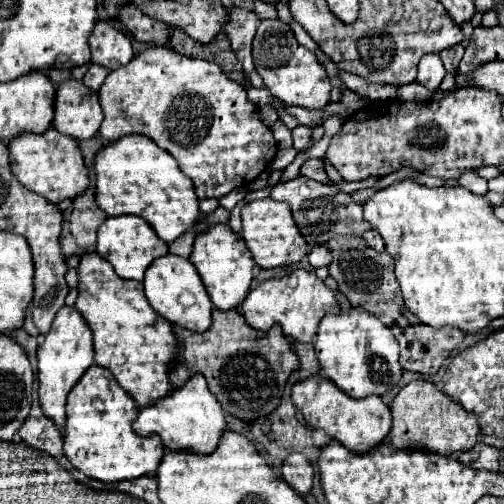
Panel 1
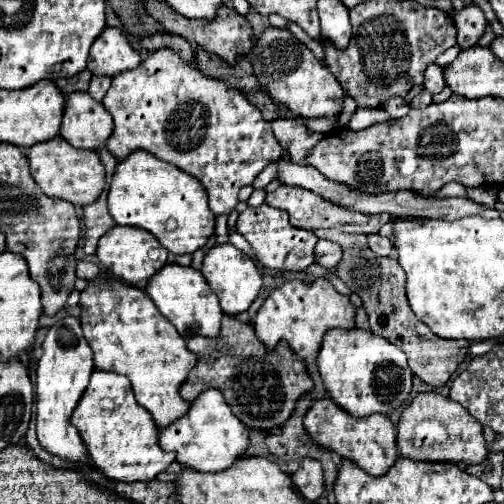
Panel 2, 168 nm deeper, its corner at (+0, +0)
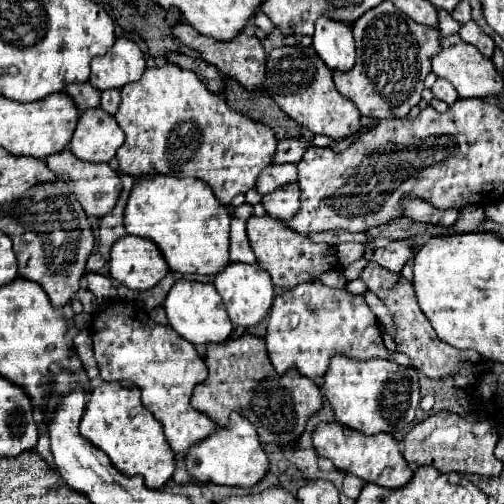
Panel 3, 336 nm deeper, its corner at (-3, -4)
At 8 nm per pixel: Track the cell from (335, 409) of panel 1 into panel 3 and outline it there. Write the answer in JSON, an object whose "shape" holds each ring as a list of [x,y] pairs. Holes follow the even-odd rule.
{"shape":[[[338,422],[320,424],[320,428],[316,428],[316,432],[314,432],[314,448],[316,448],[318,456],[332,460],[336,470],[354,474],[364,482],[378,484],[378,486],[384,486],[390,490],[406,486],[414,476],[412,466],[400,454],[398,442],[394,440],[394,436],[388,436],[388,434],[364,436],[362,432],[352,432],[352,428],[344,428]]]}

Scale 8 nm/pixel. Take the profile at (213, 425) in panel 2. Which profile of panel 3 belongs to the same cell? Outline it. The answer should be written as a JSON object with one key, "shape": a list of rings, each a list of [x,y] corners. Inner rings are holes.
{"shape":[[[232,412],[228,428],[216,428],[212,436],[192,446],[184,462],[188,466],[188,472],[198,482],[204,482],[204,484],[212,482],[220,486],[240,486],[240,488],[256,486],[268,474],[268,468],[270,468],[268,456],[260,446],[256,428],[236,412]]]}

